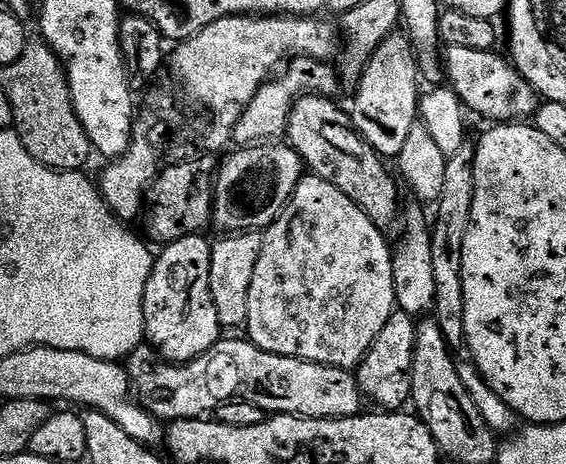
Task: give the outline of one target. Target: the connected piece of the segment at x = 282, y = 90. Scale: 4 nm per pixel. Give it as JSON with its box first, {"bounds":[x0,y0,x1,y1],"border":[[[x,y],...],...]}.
{"bounds":[232,57,339,147],"border":[[[295,57],[288,62],[289,70],[272,83],[262,85],[235,123],[232,144],[237,147],[248,147],[262,143],[273,143],[285,137],[285,128],[289,122],[289,112],[294,100],[302,95],[320,95],[330,99],[336,98],[339,86],[338,72],[332,64],[316,61],[313,57]]]}

